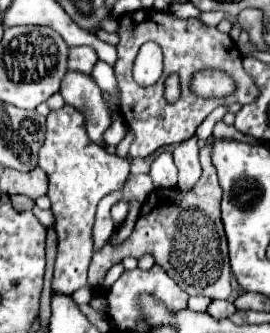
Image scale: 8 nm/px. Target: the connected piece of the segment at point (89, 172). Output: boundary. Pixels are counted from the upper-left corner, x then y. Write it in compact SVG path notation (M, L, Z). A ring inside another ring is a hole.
M64 105L62 109L50 111L48 115L46 141L40 149L38 165L50 177L48 197L52 201L52 213L56 219L54 229L58 233L58 259L52 289L72 295L76 289L86 285L88 265L92 259L90 231L94 225L96 205L108 193L122 189L130 175L130 163L128 159L110 155L102 147L92 143L86 135L82 115L78 115L78 111L74 111L72 107Z

